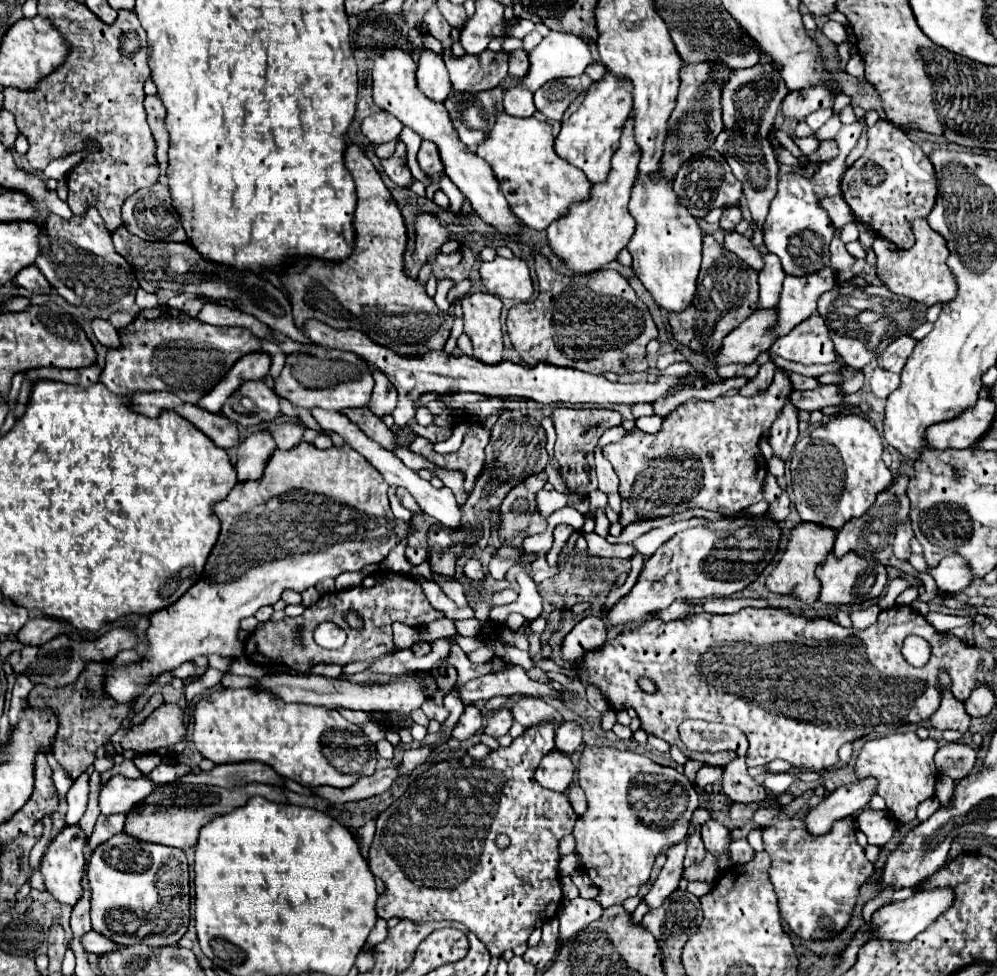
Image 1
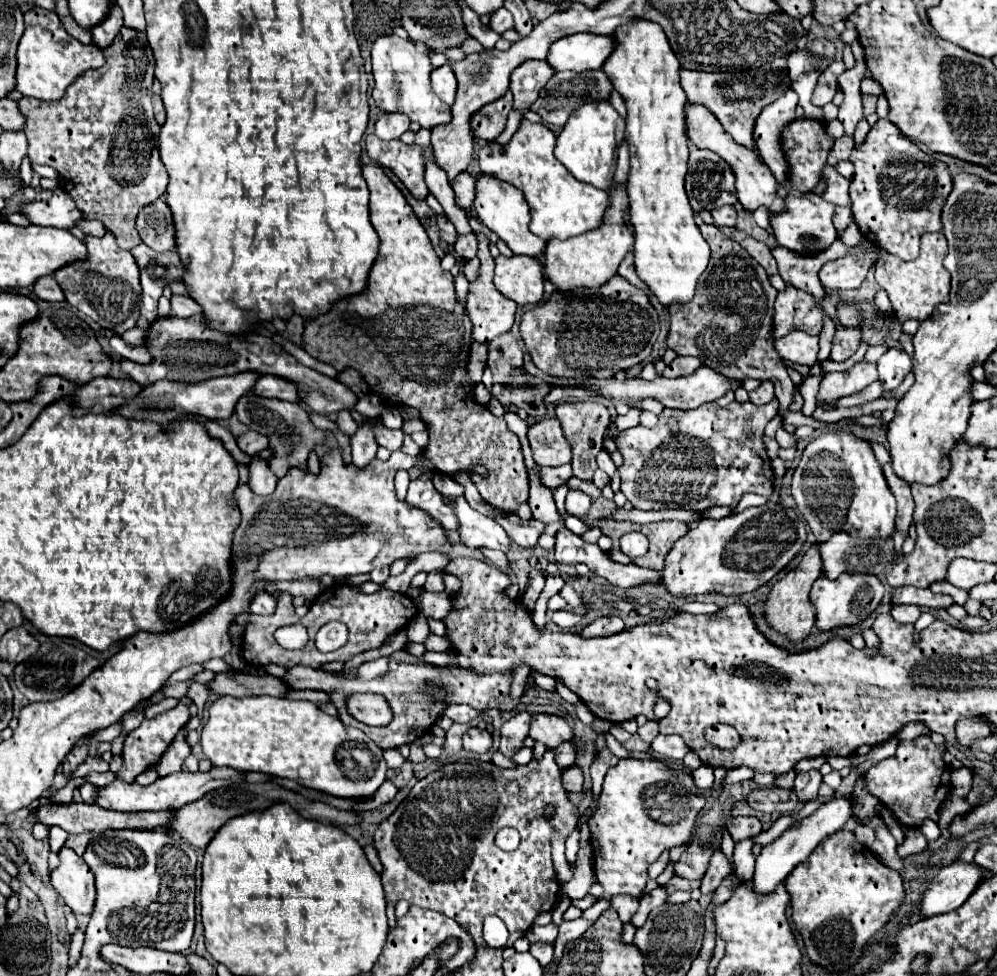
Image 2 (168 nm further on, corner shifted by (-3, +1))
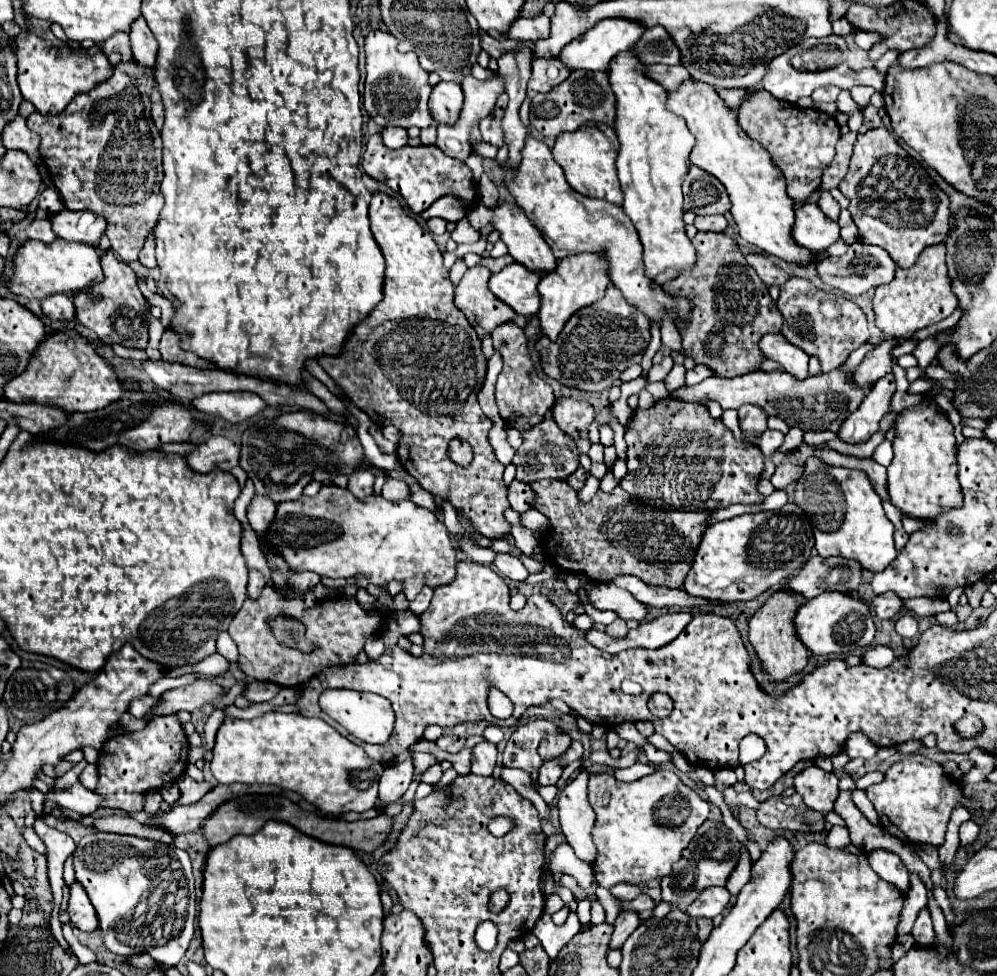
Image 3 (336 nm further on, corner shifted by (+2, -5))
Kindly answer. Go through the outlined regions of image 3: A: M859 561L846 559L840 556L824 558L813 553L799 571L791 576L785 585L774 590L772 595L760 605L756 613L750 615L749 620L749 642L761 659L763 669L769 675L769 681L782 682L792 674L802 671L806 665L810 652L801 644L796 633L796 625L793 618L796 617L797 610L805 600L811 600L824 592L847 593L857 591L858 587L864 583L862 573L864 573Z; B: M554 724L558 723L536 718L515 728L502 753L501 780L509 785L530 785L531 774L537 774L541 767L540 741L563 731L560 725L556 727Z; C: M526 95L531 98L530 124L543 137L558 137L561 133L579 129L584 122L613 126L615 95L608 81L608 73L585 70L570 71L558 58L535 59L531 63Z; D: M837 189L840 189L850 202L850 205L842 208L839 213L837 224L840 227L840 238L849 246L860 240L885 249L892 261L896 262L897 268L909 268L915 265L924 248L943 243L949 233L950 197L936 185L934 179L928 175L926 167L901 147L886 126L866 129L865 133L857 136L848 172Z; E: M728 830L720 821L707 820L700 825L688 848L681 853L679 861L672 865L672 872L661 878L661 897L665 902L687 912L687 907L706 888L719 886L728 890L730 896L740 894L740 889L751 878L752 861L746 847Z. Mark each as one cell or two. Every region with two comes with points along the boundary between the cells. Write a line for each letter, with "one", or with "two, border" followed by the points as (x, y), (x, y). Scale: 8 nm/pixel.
A: two, border (782, 587), (800, 594), (805, 599)
B: two, border (503, 767), (523, 769), (530, 774)
C: two, border (571, 72), (551, 89), (537, 93), (531, 98)
D: two, border (847, 208), (857, 228), (859, 239)
E: two, border (741, 844), (735, 865), (729, 872), (724, 886)

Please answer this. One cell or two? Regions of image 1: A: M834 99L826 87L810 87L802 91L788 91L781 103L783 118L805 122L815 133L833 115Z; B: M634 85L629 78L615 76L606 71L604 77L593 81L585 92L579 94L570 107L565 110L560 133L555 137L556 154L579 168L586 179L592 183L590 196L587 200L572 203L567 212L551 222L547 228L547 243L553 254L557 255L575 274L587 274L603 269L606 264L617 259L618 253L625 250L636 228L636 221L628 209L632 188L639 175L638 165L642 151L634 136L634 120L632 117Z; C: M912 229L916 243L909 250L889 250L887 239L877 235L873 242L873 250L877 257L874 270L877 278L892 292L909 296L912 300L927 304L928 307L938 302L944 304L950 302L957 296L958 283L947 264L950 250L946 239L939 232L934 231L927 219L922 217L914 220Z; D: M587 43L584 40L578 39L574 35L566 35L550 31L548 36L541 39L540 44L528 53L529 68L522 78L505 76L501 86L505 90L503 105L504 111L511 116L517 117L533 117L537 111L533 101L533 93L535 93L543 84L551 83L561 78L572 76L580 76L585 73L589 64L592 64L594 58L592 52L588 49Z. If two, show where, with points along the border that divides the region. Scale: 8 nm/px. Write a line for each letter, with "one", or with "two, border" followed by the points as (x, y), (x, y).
A: two, border (831, 109), (828, 107), (812, 111), (804, 121)
B: two, border (631, 116), (623, 123), (619, 143), (610, 158), (610, 169), (605, 179), (592, 185)
C: one
D: two, border (505, 91), (511, 87), (525, 87), (532, 93)

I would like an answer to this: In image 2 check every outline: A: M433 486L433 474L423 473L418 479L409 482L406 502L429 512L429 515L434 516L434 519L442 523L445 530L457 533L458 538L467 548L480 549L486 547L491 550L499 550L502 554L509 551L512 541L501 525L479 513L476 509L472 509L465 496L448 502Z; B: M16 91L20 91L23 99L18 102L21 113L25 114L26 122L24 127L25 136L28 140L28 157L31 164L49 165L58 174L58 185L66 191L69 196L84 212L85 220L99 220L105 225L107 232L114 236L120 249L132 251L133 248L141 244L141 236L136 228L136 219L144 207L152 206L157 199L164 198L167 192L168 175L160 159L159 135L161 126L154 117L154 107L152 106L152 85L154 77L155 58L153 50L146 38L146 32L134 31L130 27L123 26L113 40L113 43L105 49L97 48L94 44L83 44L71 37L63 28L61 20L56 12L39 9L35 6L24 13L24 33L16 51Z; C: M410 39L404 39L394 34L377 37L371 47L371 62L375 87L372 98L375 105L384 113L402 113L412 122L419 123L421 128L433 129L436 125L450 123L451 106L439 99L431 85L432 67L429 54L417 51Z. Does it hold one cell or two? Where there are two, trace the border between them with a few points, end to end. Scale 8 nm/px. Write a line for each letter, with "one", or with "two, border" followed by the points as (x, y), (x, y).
A: two, border (449, 502), (459, 523), (457, 532)
B: two, border (102, 50), (104, 62), (81, 73), (58, 100), (45, 101), (23, 96)
C: one

